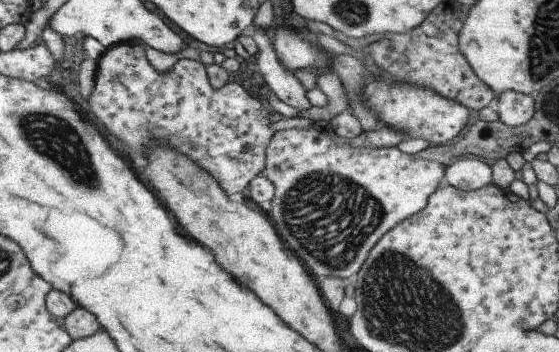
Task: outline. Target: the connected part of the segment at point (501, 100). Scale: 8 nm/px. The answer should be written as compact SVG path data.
M504 91L492 101L498 121L507 126L524 125L534 113L533 96L516 91Z

